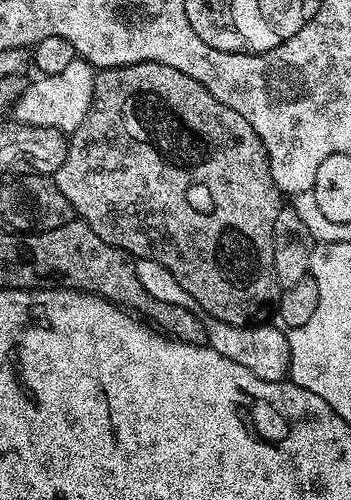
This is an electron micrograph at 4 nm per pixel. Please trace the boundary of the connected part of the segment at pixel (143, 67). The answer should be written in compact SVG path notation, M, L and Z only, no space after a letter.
M139 62L118 68L102 68L93 78L93 97L91 106L87 110L87 118L68 137L69 149L63 166L55 174L55 179L63 198L71 202L74 213L103 238L111 246L121 248L128 252L130 257L137 260L147 260L158 269L164 270L173 280L194 300L202 313L217 316L229 324L245 326L254 319L260 308L265 308L269 303L276 301L279 296L277 279L275 278L275 218L279 218L279 210L283 206L283 193L278 188L275 178L271 178L269 165L269 152L263 146L259 134L231 106L223 106L211 90L207 90L195 78L183 74L183 70L175 70L175 66L163 66L159 62Z

